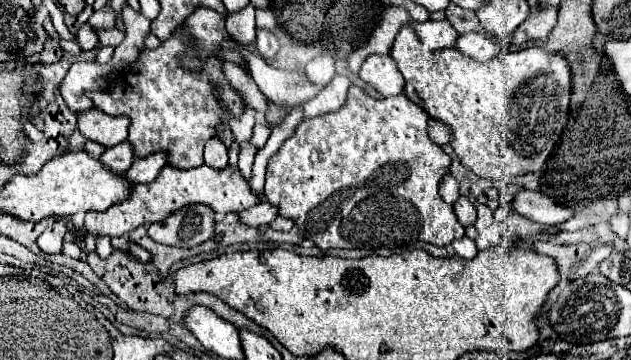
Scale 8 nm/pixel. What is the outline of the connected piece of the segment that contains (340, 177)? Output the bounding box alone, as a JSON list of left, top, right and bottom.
[264,86,464,256]

